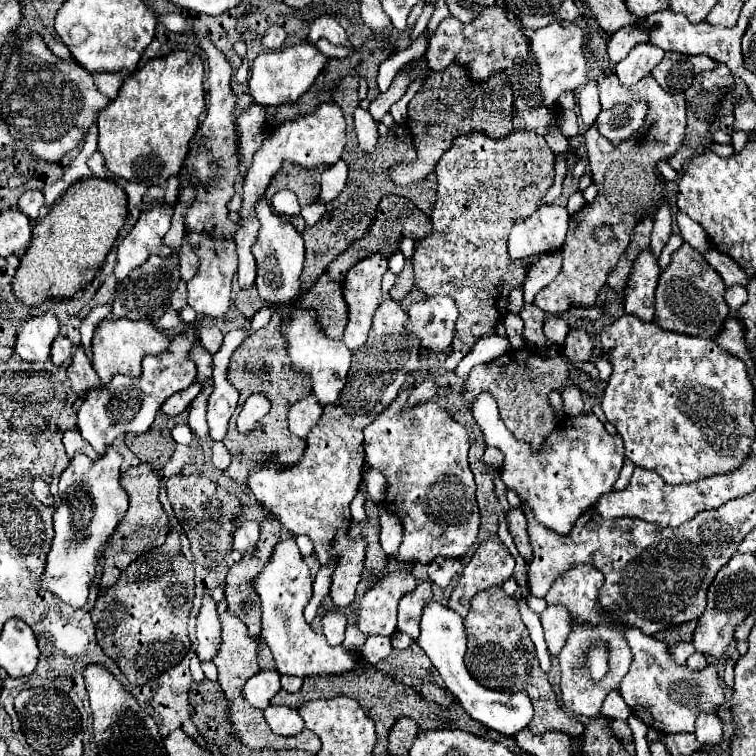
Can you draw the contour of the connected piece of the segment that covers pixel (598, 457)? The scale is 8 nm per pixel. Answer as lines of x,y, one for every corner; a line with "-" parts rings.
489,393
477,397
471,413
483,431
485,445
495,445
505,453
505,463
501,467
503,483
513,487
533,509
537,521
555,533
569,533
577,517
603,493
609,493
619,477
623,465
623,439
621,435
609,435
593,413
569,417
573,429
555,429
539,453
531,453
525,443
509,433
497,413
497,403

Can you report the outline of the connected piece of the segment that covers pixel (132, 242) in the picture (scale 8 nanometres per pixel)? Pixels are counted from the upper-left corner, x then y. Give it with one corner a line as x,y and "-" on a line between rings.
155,207
141,213
139,221
117,249
117,265
115,265
117,281
121,281
131,269
139,267
149,255
153,253
159,255
165,251
161,239
169,231
171,215
173,209
167,207

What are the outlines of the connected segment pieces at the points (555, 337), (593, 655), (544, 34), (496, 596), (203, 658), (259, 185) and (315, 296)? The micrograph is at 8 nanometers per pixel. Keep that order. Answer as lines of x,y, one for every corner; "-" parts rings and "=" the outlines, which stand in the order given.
547,317
545,325
543,325
543,333
545,337
551,341
551,343
557,343
557,345
563,345
563,339
569,331
569,325
563,317
=
599,645
599,647
591,649
591,653
589,653
589,673
591,673
593,681
601,681
603,675
607,673
607,651
605,651
605,645
=
557,21
549,23
543,29
537,29
529,41
529,49
535,55
537,67
539,67
539,89
543,95
543,103
549,109
557,109
557,99
565,91
575,91
577,87
587,83
587,67
585,67
585,57
583,57
583,37
581,29
575,25
561,25
=
499,585
491,587
491,591
479,591
471,599
469,613
465,617
467,627
467,655
465,665
473,673
473,677
497,691
523,691
531,697
535,705
535,723
531,723
531,731
535,735
543,735
547,731
561,731
569,737
577,737
585,731
585,725
577,719
569,719
565,711
559,707
555,699
555,691
547,681
547,675
539,669
535,645
529,637
527,627
521,621
517,601
509,597
=
211,597
203,599
203,607
197,617
197,641
199,641
199,649
197,649
199,661
201,663
213,661
213,655
221,645
221,625
=
323,103
315,113
299,117
295,121
283,123
279,125
261,145
261,149
253,155
253,163
249,167
249,171
245,173
243,183
242,207
240,209
241,229
237,231
237,253
239,253
239,287
241,289
249,289
255,283
255,259
251,253
253,247
253,239
257,239
257,231
259,231
259,223
257,223
257,215
253,215
255,205
259,203
261,195
265,193
265,189
269,187
271,179
277,175
277,171
281,171
283,163
293,163
297,167
305,167
305,169
315,169
319,165
333,165
339,161
341,153
345,147
345,119
341,109
335,103
=
321,275
317,283
301,295
299,305
317,311
327,335
335,339
343,339
343,331
347,323
347,303
341,285
331,281
327,275

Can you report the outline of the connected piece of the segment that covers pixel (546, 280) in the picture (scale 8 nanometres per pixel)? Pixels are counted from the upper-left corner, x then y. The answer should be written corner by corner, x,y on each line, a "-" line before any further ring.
559,251
541,255
541,259
537,263
533,263
527,271
527,279
523,283
525,301
533,303
533,297
559,275
559,269
561,269
561,253

